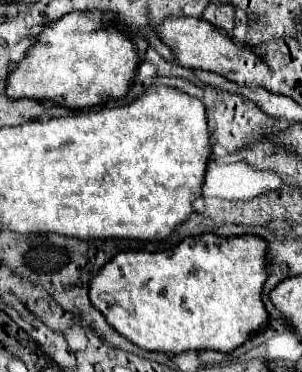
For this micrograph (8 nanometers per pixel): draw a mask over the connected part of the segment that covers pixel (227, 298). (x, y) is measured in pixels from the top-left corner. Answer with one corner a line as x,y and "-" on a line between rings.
214,234
184,238
176,248
164,252
122,252
90,282
90,300
106,316
110,326
144,350
174,354
186,350
230,352
268,324
270,316
262,304
262,286
268,278
266,252
268,244
260,236
222,238

